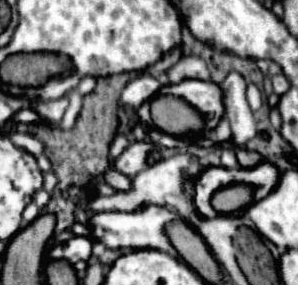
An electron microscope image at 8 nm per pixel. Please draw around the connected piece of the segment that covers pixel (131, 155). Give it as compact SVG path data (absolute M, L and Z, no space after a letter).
M145 140L145 142L131 142L129 148L117 158L117 162L113 162L113 166L117 164L117 170L127 174L129 178L135 178L137 172L141 172L145 168L145 162L147 162L147 156L149 152L153 150L161 150L159 144L151 142L151 140Z

